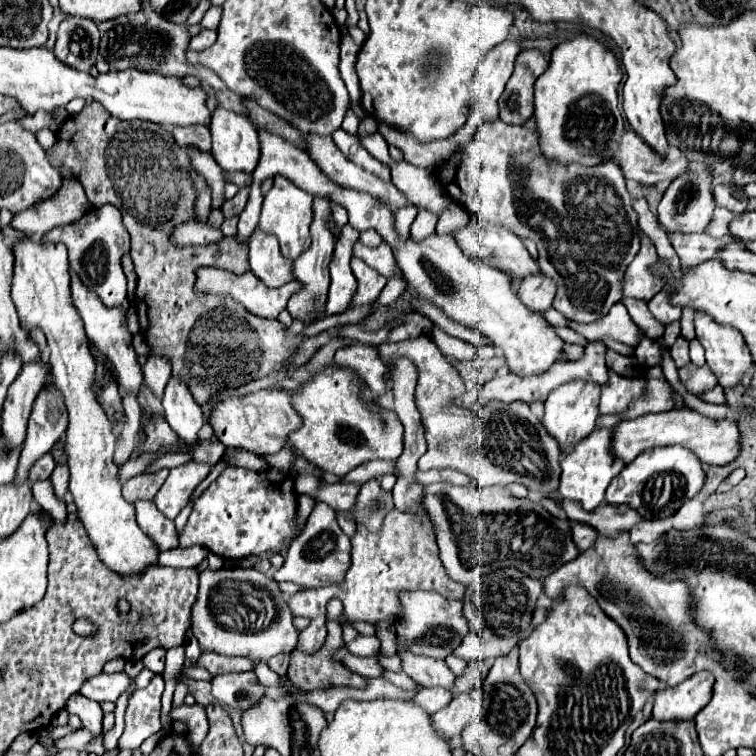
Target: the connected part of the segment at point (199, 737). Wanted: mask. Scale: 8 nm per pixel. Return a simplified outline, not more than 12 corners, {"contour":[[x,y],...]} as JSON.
{"contour":[[205,707],[171,709],[171,719],[187,725],[187,739],[199,747],[207,737]]}

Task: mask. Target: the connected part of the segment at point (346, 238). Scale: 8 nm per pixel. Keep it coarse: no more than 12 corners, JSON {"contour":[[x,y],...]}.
{"contour":[[339,231],[329,265],[329,315],[345,311],[357,289],[349,261],[360,233]]}

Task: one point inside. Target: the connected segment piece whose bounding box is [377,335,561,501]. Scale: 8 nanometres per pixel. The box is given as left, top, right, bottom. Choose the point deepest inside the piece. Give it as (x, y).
(499, 446)

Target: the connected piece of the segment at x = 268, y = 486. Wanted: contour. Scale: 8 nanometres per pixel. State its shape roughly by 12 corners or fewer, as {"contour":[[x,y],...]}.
{"contour":[[227,467],[181,547],[241,559],[295,529],[289,473]]}

